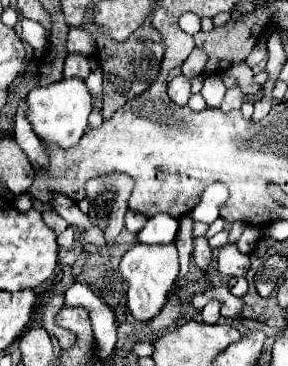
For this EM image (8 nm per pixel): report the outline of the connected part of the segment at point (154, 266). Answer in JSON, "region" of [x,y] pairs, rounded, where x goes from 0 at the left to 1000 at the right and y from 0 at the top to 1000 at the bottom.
{"region":[[[465,667],[451,672],[410,727],[410,749],[424,770],[444,770],[444,798],[438,798],[438,836],[451,842],[458,863],[472,874],[514,880],[528,874],[563,836],[576,831],[576,809],[618,754],[618,689],[611,672],[507,672],[507,667]]]}

